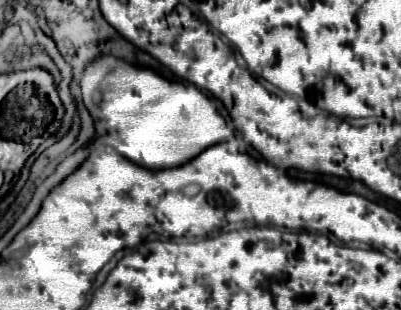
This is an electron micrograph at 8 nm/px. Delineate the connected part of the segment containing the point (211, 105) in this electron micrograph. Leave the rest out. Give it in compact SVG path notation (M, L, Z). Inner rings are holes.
M101 56L87 64L81 92L91 116L99 122L101 142L111 144L119 154L149 170L183 166L199 152L235 134L217 110L217 104L193 84L169 82L151 70L131 66L115 56Z

